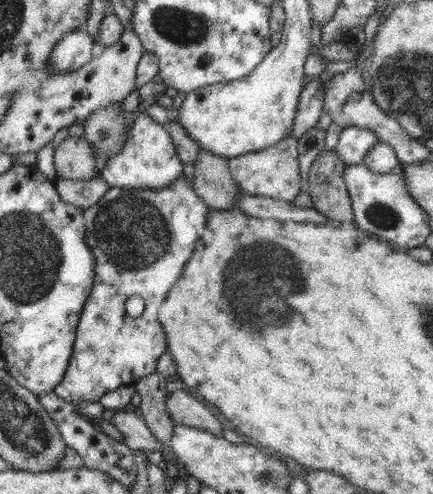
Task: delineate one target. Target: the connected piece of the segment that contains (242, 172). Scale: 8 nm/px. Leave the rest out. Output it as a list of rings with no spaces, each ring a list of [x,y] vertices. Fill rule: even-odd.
[[[288,136],[268,148],[231,158],[227,163],[234,182],[242,192],[286,202],[293,202],[301,193],[301,170],[296,137]]]

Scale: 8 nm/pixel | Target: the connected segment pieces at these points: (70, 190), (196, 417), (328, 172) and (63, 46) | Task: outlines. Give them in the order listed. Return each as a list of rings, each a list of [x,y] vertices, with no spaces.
[[[100,177],[80,181],[57,178],[54,183],[60,198],[64,202],[84,209],[96,204],[111,187]]]
[[[172,391],[166,397],[165,407],[173,423],[204,429],[216,436],[224,437],[222,429],[225,428],[216,416],[202,402],[185,391]]]
[[[333,149],[324,150],[311,165],[309,172],[309,195],[313,200],[312,208],[316,209],[321,215],[327,216],[330,221],[337,220],[338,224],[346,224],[355,220],[351,198],[347,191],[346,183],[343,179],[344,169],[347,164],[338,156]]]
[[[83,29],[68,31],[54,46],[49,60],[51,69],[69,73],[92,62],[92,48],[95,45],[92,40]]]

